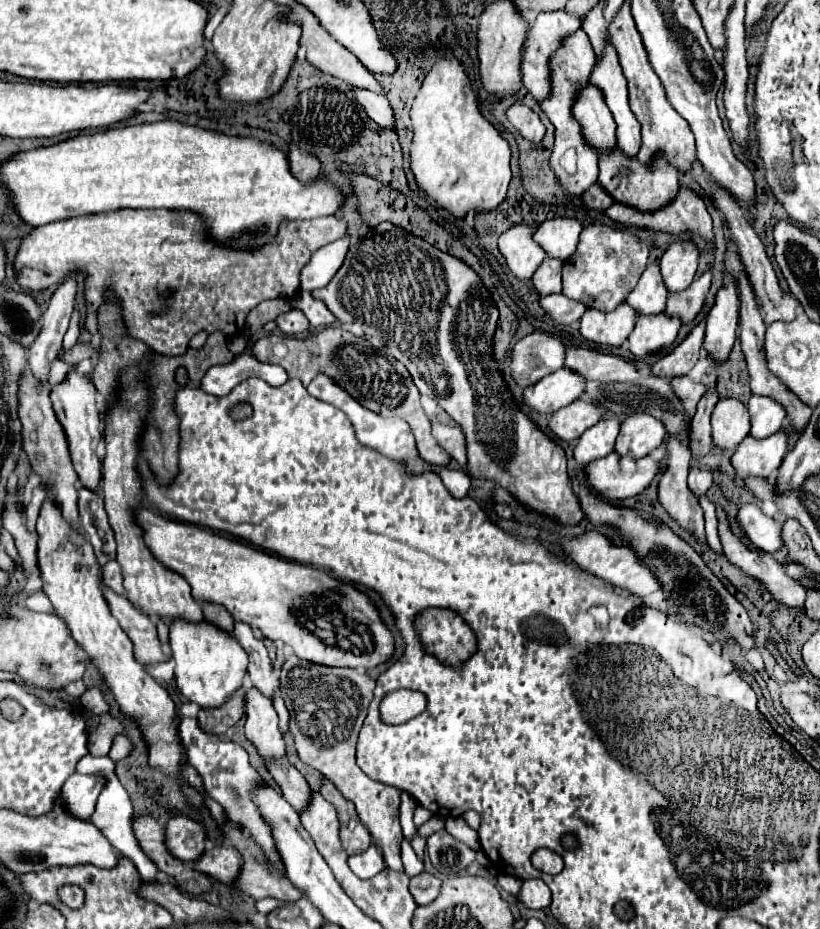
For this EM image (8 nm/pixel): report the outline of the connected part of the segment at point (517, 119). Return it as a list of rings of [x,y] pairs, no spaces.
[[[516,100],[516,102],[506,110],[506,116],[508,116],[508,120],[512,122],[512,126],[514,126],[524,138],[528,138],[530,142],[534,142],[536,146],[542,142],[546,128],[544,128],[544,124],[540,122],[538,114],[536,114],[532,108],[528,108],[528,106],[522,104],[520,100]]]

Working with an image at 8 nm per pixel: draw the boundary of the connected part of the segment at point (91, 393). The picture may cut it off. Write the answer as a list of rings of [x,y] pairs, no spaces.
[[[76,366],[68,372],[64,382],[54,386],[52,392],[50,392],[54,412],[56,412],[60,424],[64,426],[64,432],[68,436],[68,448],[70,448],[74,470],[76,470],[82,486],[86,490],[92,490],[92,492],[98,492],[98,486],[100,486],[100,480],[102,480],[102,462],[98,460],[98,452],[96,452],[98,444],[102,440],[100,412],[98,412],[98,406],[96,406],[96,396],[98,396],[96,386],[90,382],[90,378],[80,376],[76,372]]]

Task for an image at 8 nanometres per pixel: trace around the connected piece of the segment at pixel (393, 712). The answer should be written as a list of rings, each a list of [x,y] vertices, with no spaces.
[[[394,690],[382,698],[380,718],[386,724],[404,724],[426,708],[426,696],[412,690]]]

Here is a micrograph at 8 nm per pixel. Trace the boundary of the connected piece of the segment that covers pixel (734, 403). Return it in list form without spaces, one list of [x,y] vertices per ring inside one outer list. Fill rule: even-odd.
[[[724,398],[716,404],[712,414],[712,438],[714,446],[736,448],[750,432],[750,412],[746,404],[734,398]]]

